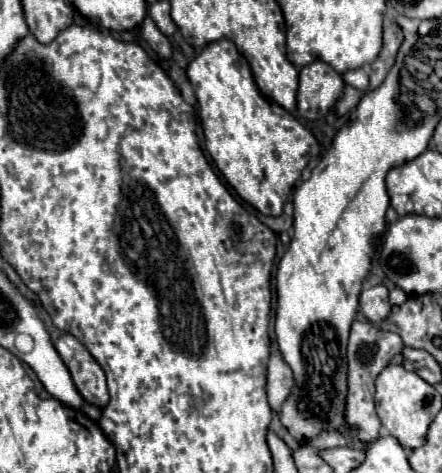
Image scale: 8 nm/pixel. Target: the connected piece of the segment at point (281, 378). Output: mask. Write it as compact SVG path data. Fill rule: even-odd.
M271 352L267 370L267 396L275 412L281 410L281 404L289 398L291 388L293 388L291 368L285 364L285 360L281 360L281 352Z

